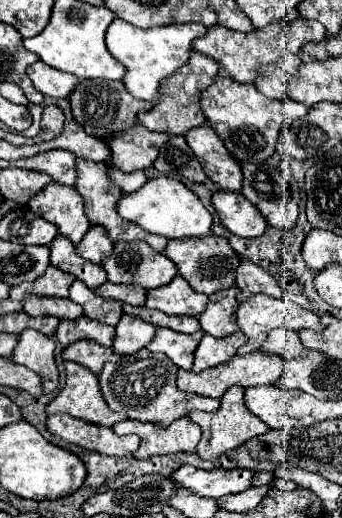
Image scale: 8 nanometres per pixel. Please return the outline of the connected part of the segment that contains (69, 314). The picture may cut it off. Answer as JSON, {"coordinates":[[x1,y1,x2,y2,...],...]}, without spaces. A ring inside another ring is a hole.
{"coordinates":[[26,298,24,312,28,316,56,316,60,320,76,320,84,316,84,310,80,304,68,300,68,298]]}

